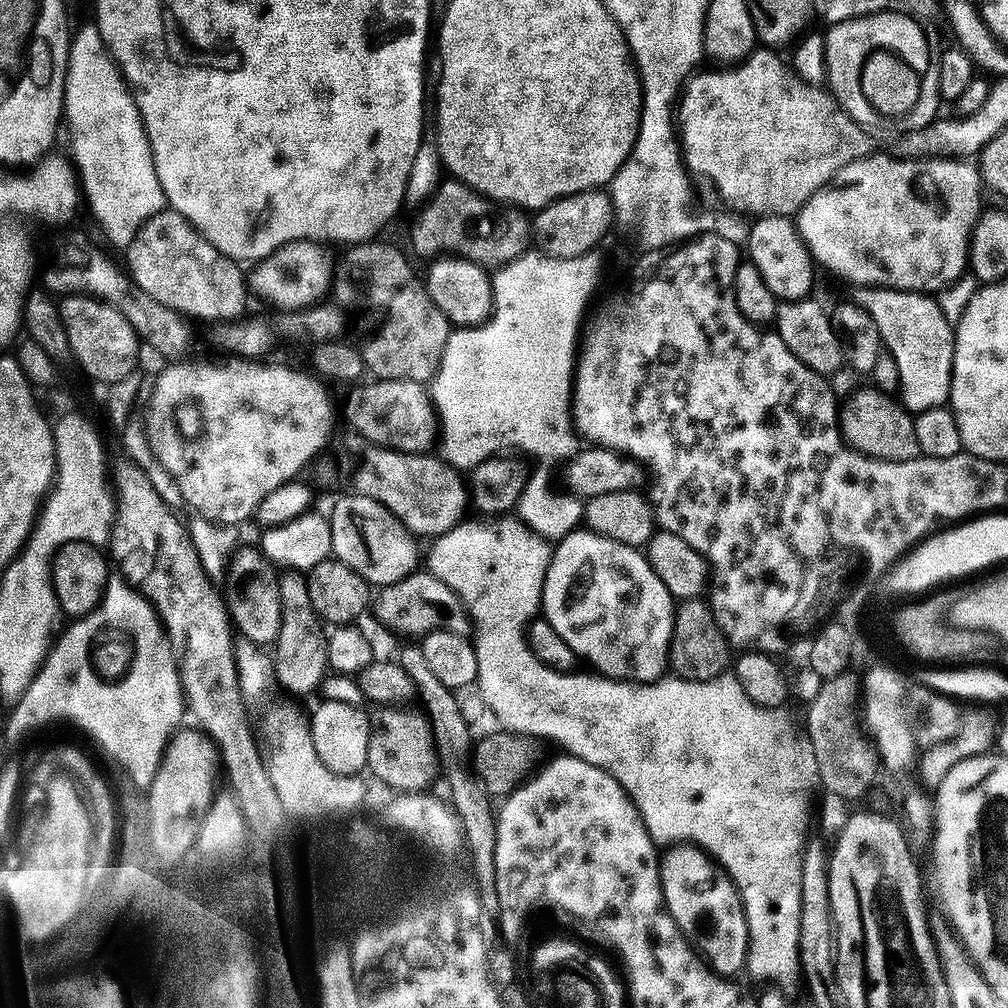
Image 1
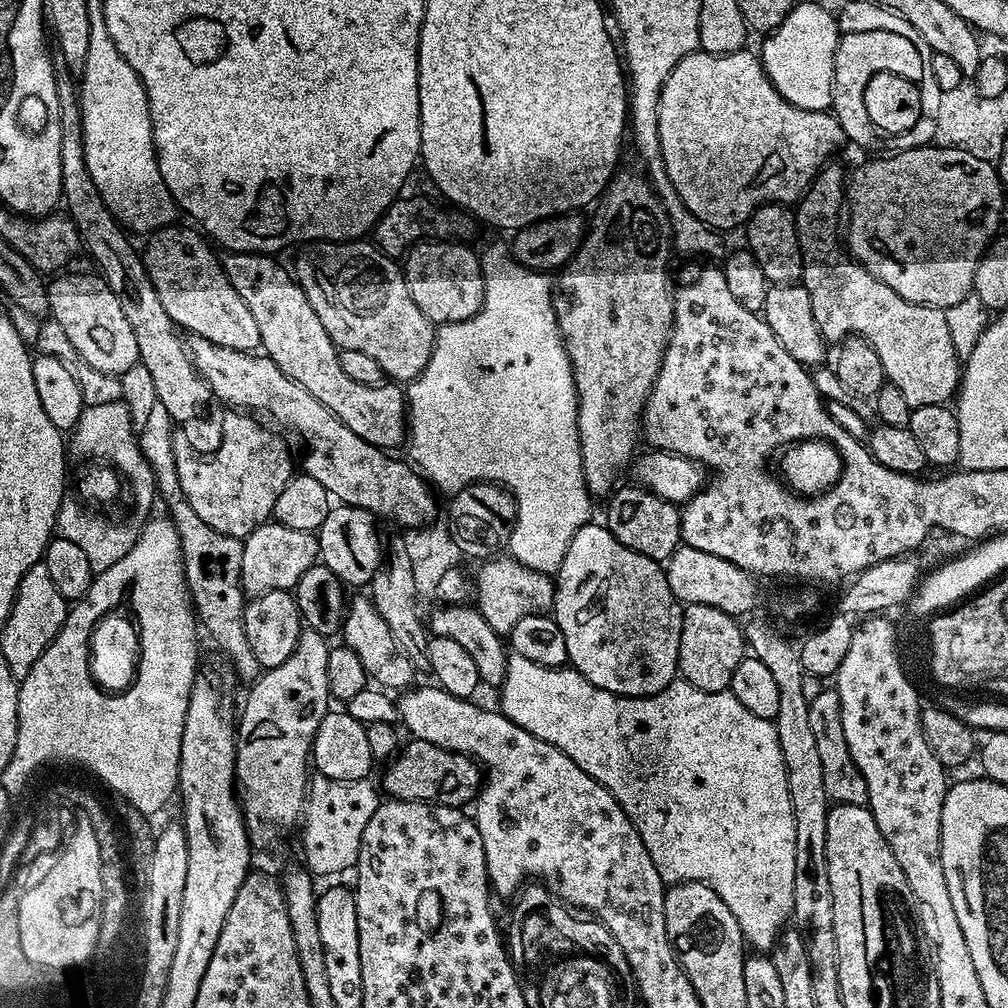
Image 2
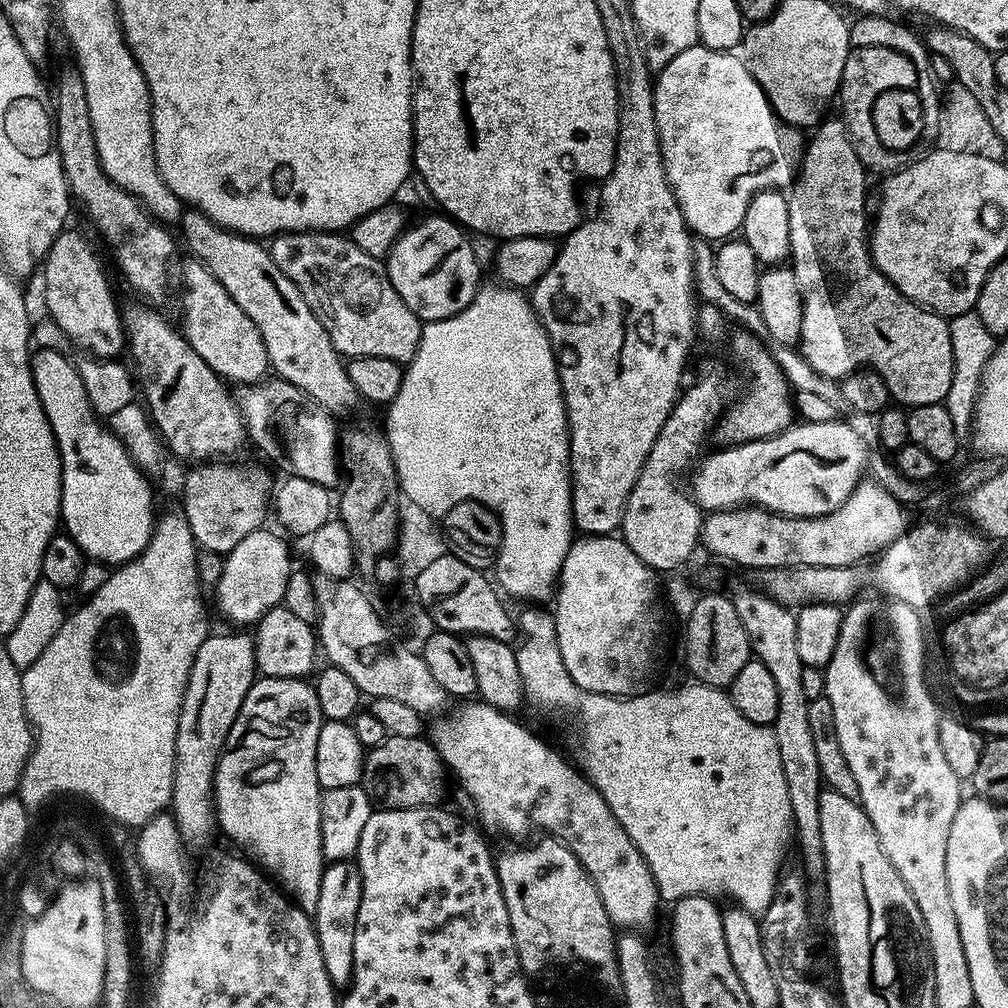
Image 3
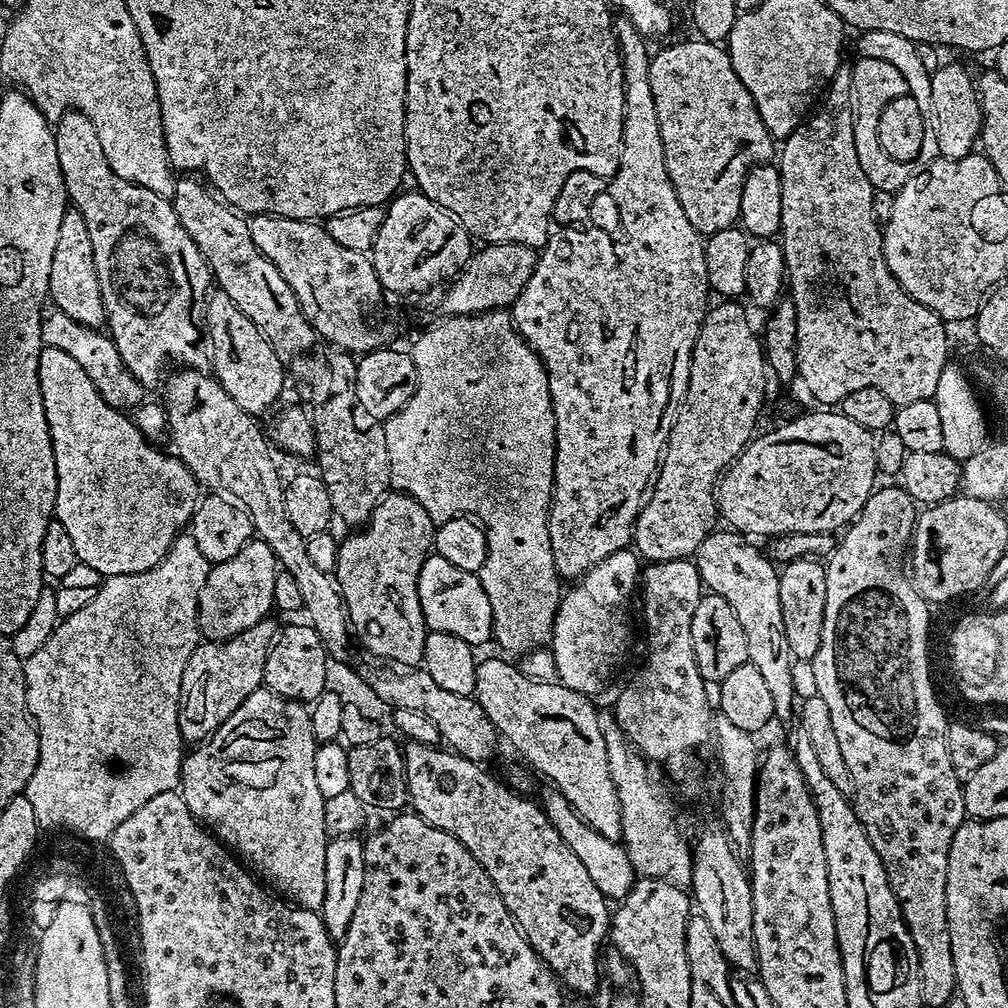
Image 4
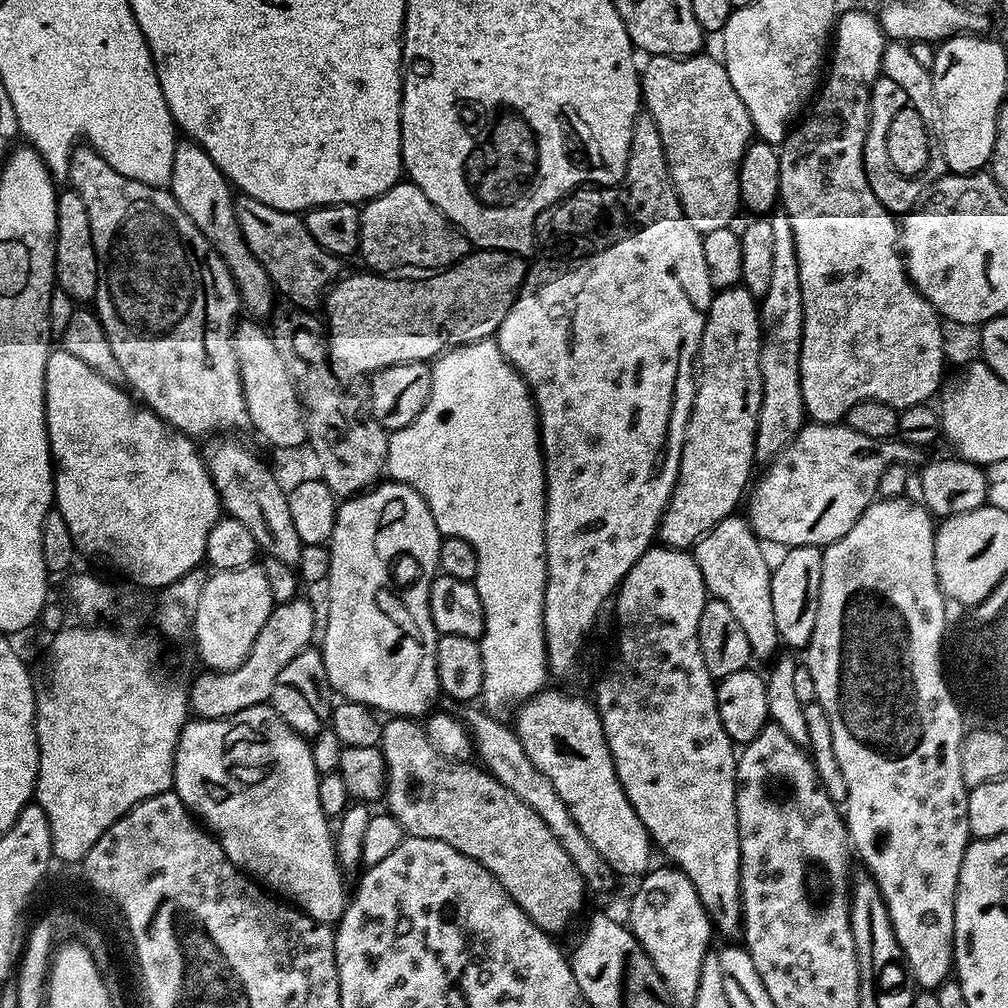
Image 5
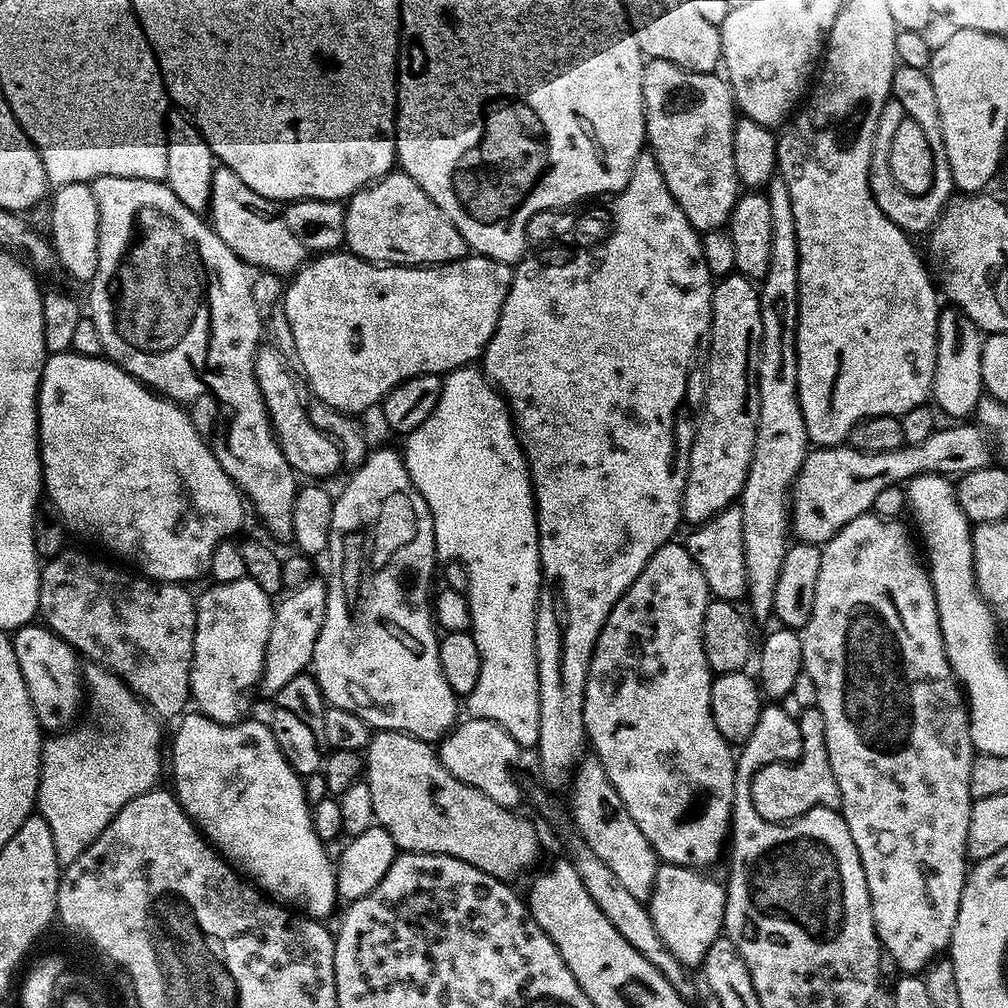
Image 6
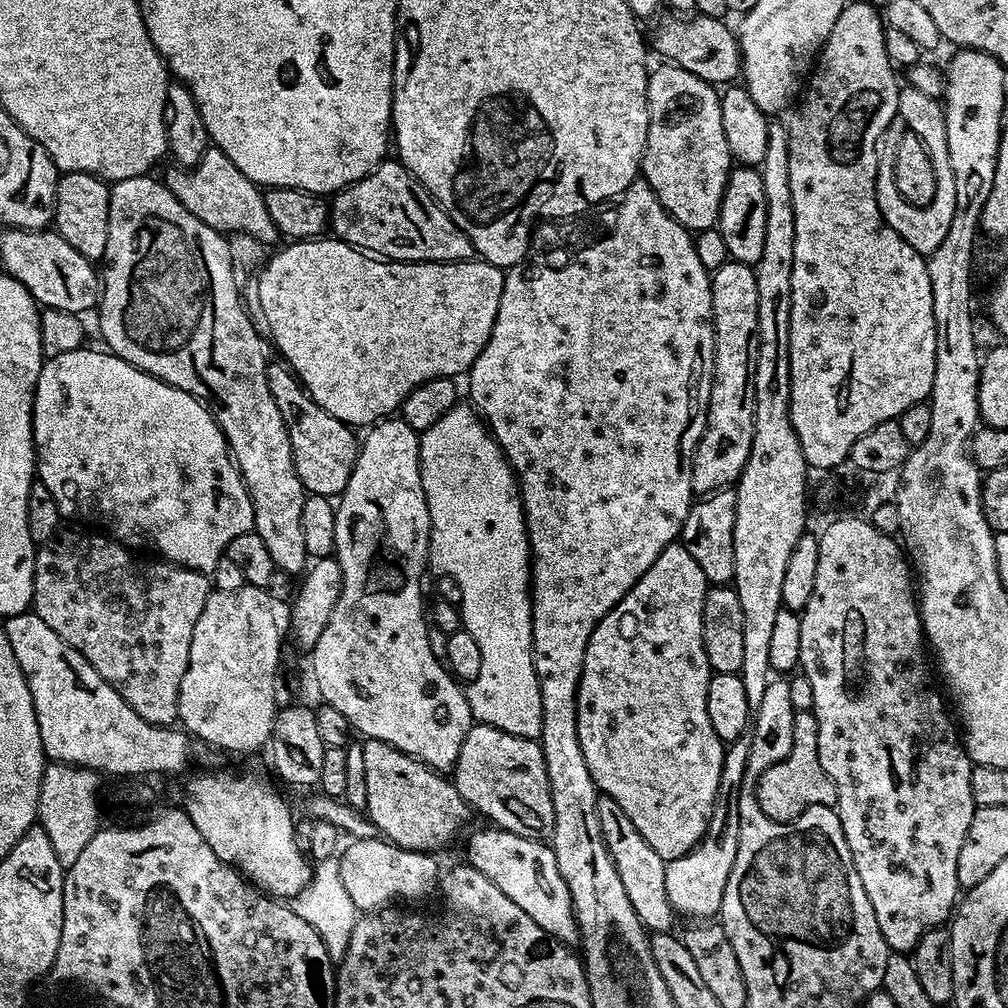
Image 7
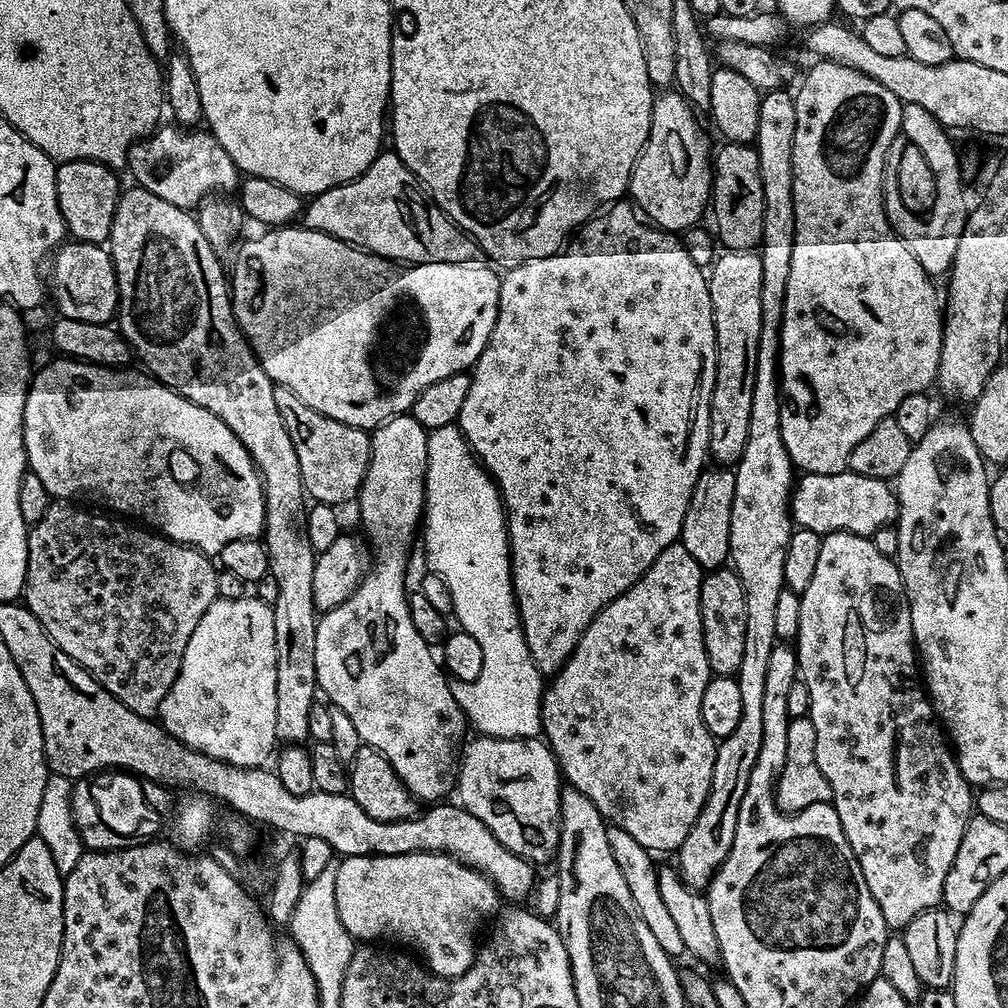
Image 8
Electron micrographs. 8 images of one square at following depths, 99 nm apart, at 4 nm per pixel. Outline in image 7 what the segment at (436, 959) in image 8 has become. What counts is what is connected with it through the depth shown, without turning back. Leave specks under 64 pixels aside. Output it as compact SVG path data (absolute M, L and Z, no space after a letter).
M356 838L339 853L342 883L354 906L361 913L377 911L393 902L408 902L424 896L438 884L433 857L426 852L411 852L383 838Z

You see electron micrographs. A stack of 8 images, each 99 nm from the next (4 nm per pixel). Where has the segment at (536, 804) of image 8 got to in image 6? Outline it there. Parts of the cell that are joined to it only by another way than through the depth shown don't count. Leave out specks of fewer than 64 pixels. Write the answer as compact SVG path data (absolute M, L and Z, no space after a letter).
M475 718L461 719L456 727L439 741L438 755L440 764L446 766L446 770L450 770L454 778L482 790L482 794L494 798L498 806L513 810L521 807L519 804L520 800L522 804L522 788L520 792L520 784L512 773L512 767L522 755L522 749L518 742L514 742L514 738L510 738L510 734L506 734L506 730L502 730L502 726L498 726L498 722Z

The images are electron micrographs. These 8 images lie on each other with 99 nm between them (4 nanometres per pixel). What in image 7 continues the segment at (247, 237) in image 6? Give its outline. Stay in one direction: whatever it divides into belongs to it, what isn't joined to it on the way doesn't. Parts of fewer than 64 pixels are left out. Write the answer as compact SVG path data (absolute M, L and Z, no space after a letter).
M210 146L204 151L204 157L191 170L172 166L168 173L162 176L164 185L172 191L174 198L194 214L206 226L221 234L241 232L252 235L265 246L272 246L275 240L281 239L280 231L274 226L274 218L266 211L264 192L261 185L255 184L222 149Z

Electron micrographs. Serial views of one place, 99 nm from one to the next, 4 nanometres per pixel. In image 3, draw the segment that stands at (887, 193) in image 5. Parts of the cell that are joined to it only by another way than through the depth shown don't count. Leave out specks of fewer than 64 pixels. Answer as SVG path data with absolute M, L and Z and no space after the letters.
M882 46L869 48L852 48L846 58L846 66L842 70L840 91L838 93L839 115L848 127L848 140L854 146L854 154L864 163L869 173L884 172L891 174L901 167L902 159L899 151L887 148L878 138L878 130L874 130L872 106L883 92L895 88L915 89L916 71L914 62L906 58L898 50L890 50Z

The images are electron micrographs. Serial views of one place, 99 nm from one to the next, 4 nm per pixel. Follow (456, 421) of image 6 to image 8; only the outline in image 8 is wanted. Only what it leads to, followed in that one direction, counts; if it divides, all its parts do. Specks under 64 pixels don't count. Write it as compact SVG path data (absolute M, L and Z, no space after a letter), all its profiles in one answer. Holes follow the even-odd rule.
M448 452L444 456L444 472L448 476L452 476L448 480L448 484L432 484L429 483L424 489L425 509L422 513L422 536L424 532L424 560L427 571L437 572L442 578L442 582L446 582L446 586L450 586L450 594L452 595L452 612L459 627L466 634L470 634L470 638L475 638L479 648L482 649L482 670L478 674L478 678L474 678L472 684L457 683L453 687L452 693L458 702L460 709L464 711L467 723L472 724L477 729L477 733L486 736L497 736L498 738L510 738L511 740L531 740L539 737L542 732L542 697L546 687L545 681L542 679L540 672L536 669L534 658L530 654L530 650L526 646L526 638L522 630L522 622L520 621L520 612L516 608L516 595L512 589L512 550L508 547L508 522L506 519L506 509L502 503L502 497L489 473L485 471L479 463L464 460L464 456L460 452ZM468 476L468 484L460 484L460 480L466 479Z

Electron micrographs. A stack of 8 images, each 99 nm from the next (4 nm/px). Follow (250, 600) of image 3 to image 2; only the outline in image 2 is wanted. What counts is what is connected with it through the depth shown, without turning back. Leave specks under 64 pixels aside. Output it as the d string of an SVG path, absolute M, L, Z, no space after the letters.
M275 522L259 524L250 535L243 537L243 541L240 586L248 594L295 589L298 578L302 578L318 560L318 540L313 533L290 530L290 526Z

